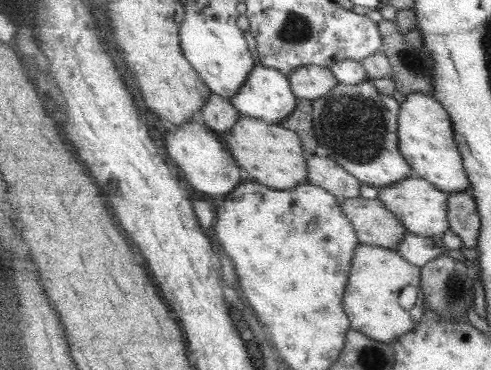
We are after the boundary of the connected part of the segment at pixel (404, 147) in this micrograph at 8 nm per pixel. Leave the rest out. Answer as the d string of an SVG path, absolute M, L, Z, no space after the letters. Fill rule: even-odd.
M421 93L409 94L401 103L400 151L415 174L445 193L470 192L471 183L456 141L451 115L440 100Z

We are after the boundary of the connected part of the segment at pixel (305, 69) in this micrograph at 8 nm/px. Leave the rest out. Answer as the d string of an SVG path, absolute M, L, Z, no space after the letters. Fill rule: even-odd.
M319 65L302 66L292 70L287 76L297 99L306 99L311 102L325 98L325 94L329 94L330 90L339 83L330 68Z

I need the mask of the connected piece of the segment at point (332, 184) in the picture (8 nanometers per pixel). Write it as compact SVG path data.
M320 152L308 157L308 179L315 186L325 187L342 200L359 197L362 182L349 171Z

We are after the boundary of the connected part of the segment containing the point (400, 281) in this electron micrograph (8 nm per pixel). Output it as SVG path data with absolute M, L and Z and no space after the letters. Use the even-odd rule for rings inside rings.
M360 244L352 260L348 289L344 296L344 309L352 328L369 335L377 342L391 344L400 336L416 329L424 310L406 310L399 304L405 286L422 286L422 268L409 262L395 249Z

